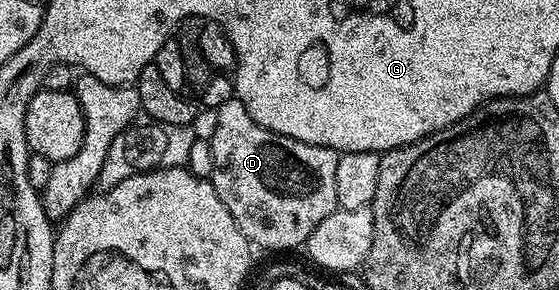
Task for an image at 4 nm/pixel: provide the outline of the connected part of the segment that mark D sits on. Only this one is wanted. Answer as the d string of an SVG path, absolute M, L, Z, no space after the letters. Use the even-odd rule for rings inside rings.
M236 98L223 102L215 116L213 136L208 137L213 159L211 179L223 206L231 210L231 218L250 245L300 249L311 230L338 209L335 166L339 153L259 126L247 114L247 106Z

